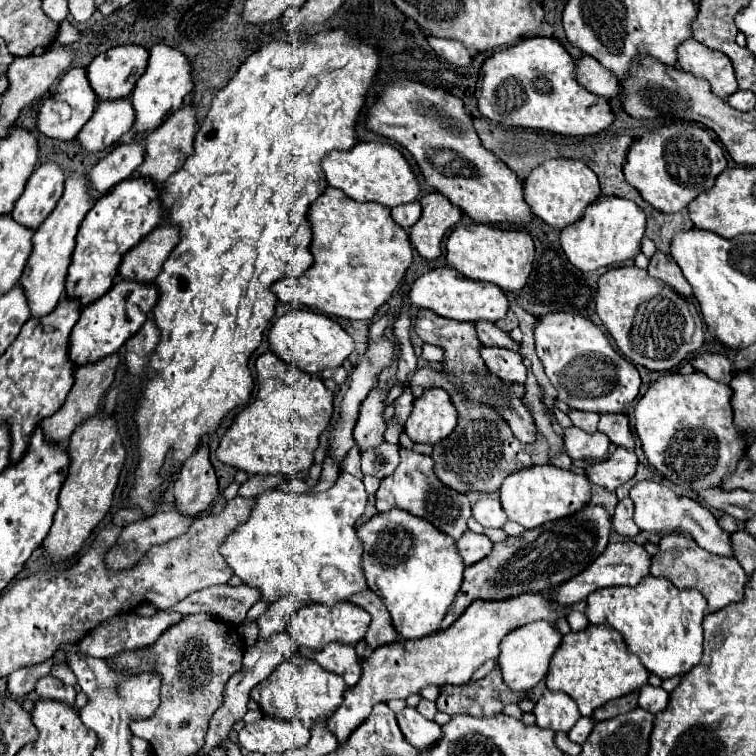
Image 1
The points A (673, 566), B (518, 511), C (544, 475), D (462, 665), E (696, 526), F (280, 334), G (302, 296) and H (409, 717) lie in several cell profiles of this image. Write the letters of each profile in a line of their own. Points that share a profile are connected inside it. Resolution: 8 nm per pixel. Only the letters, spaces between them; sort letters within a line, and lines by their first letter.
A
B C
D
E
F
G
H

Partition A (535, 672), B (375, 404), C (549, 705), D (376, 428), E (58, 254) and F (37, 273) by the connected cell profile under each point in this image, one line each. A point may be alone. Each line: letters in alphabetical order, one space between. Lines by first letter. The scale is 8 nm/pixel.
A
B D
C
E F

